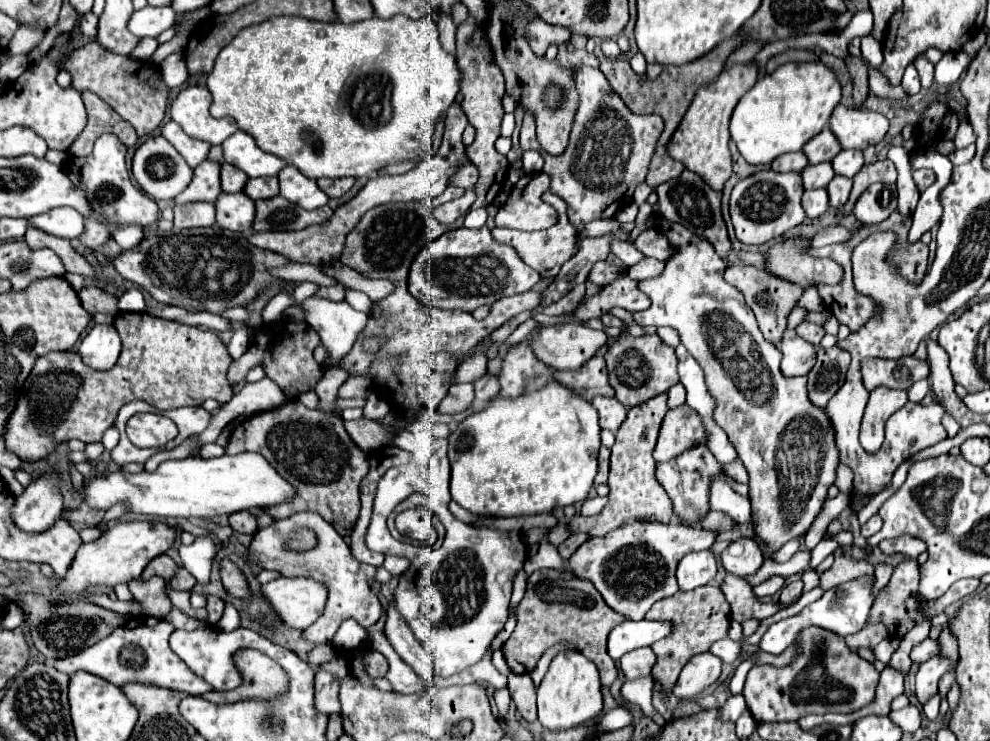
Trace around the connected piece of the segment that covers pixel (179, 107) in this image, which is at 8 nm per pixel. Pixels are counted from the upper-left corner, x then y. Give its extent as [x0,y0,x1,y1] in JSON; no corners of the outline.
[170,86,238,144]

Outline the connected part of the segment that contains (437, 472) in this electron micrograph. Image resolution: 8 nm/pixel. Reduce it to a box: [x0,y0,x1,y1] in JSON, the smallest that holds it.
[366,440,528,678]

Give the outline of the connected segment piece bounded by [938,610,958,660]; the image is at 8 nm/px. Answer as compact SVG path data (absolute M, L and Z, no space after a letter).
M954 610L952 618L950 618L950 622L948 622L948 626L946 626L946 630L942 630L942 634L940 634L940 638L938 638L938 640L940 640L940 654L942 654L942 656L948 656L948 658L952 658L952 660L958 658L956 636L950 632L950 626L952 626L956 614L958 614L958 610Z

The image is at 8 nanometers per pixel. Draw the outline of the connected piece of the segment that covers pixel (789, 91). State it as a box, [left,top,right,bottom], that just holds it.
[730,62,842,164]

